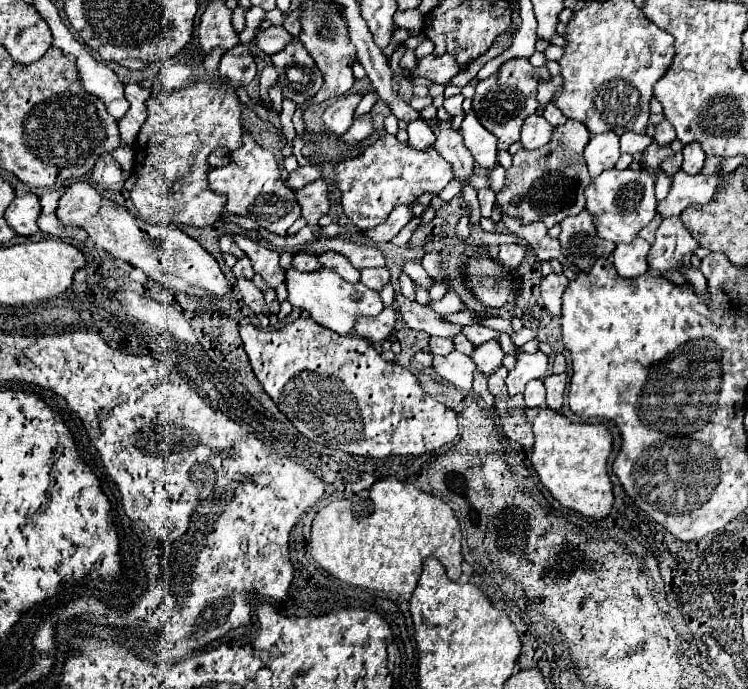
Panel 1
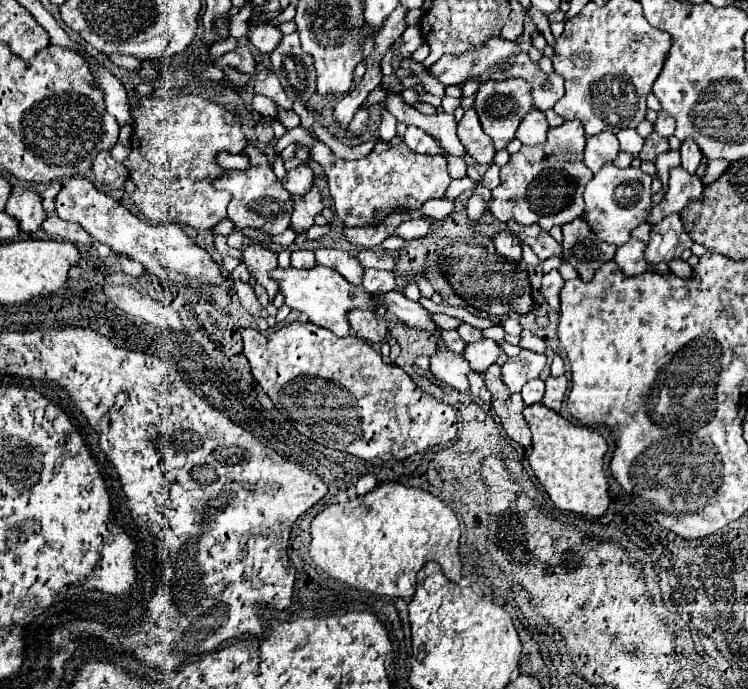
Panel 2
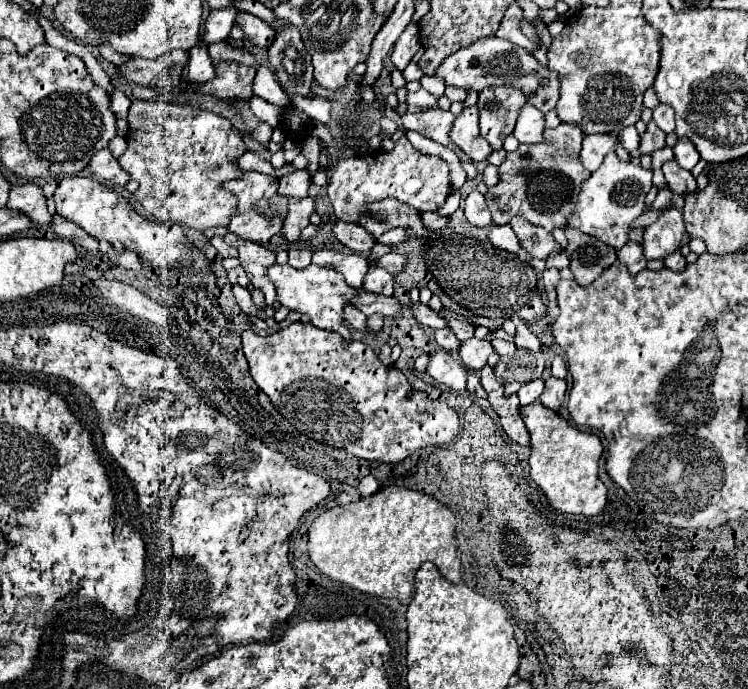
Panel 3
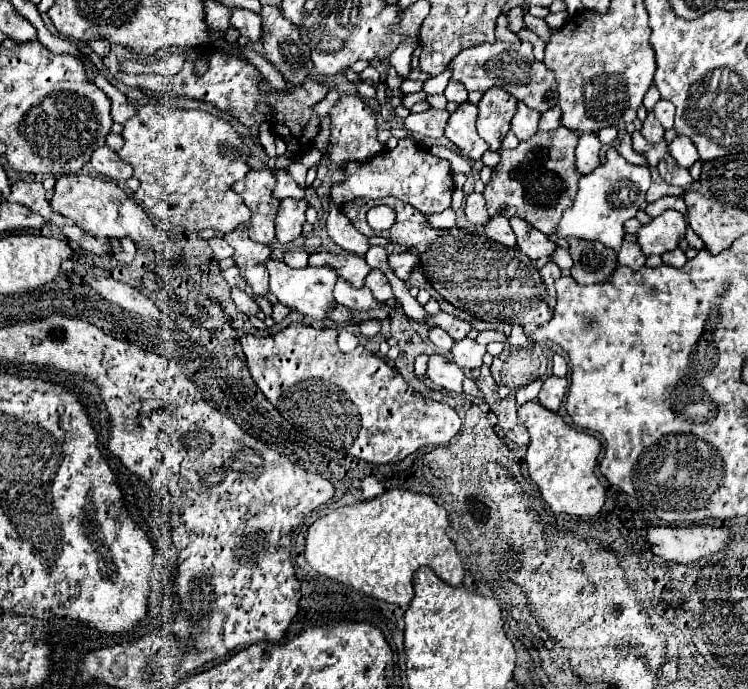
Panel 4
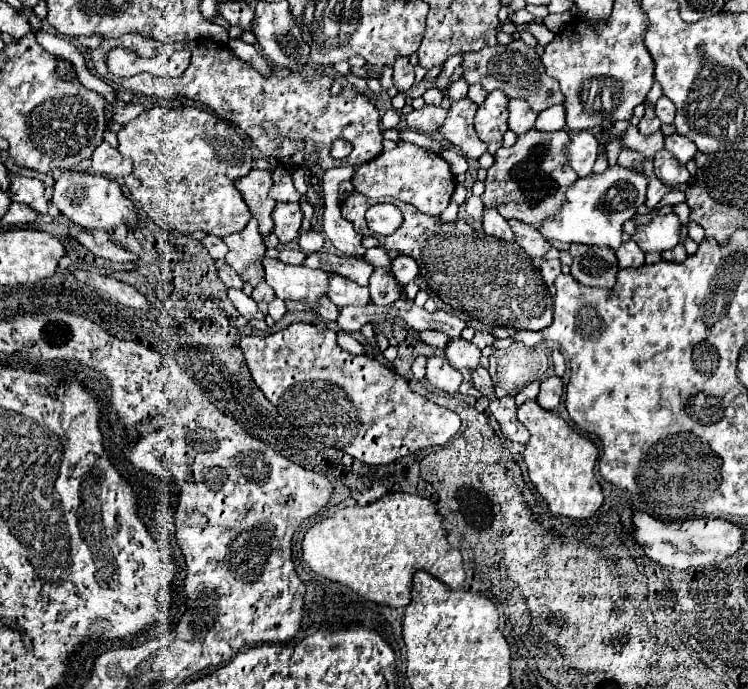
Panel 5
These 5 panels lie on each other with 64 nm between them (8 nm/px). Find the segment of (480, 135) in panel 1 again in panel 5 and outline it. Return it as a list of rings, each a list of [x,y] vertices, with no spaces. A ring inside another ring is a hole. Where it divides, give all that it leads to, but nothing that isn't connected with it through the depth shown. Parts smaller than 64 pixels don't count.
[[[470,98],[452,102],[452,106],[448,110],[448,118],[444,120],[444,124],[438,130],[442,134],[442,138],[446,138],[450,144],[458,146],[466,158],[474,158],[474,160],[478,160],[486,152],[484,142],[478,138],[478,134],[474,130],[476,110],[478,110],[478,106]]]

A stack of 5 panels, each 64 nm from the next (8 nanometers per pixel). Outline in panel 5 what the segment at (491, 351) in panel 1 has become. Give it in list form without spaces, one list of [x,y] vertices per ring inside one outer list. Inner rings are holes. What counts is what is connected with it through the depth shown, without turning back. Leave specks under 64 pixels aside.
[[[452,338],[452,340],[448,340],[448,344],[444,348],[444,356],[458,370],[464,370],[464,368],[474,370],[480,360],[480,350],[472,342],[466,342],[462,338]]]

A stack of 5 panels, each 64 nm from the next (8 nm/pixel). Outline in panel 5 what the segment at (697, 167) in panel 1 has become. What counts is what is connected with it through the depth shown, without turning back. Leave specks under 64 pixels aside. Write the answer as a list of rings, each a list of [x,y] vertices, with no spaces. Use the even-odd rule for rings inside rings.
[[[672,134],[672,136],[664,136],[664,148],[668,152],[672,152],[682,164],[686,164],[688,160],[694,158],[694,154],[698,152],[696,150],[696,144],[680,134]]]

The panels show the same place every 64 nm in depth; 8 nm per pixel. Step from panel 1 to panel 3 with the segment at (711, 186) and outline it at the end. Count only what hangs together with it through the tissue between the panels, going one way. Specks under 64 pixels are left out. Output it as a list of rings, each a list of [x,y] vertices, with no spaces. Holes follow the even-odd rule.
[[[674,160],[666,162],[662,166],[662,172],[664,172],[664,178],[666,178],[666,182],[668,182],[668,186],[670,186],[670,190],[674,194],[686,196],[686,194],[696,192],[696,180],[694,180],[694,176],[688,170],[680,168]],[[646,210],[636,222],[632,222],[632,226],[630,226],[630,230],[634,230],[634,228],[646,228],[646,226],[650,226],[652,222],[656,222],[658,220],[658,216],[660,216],[662,212],[654,212],[654,210]]]

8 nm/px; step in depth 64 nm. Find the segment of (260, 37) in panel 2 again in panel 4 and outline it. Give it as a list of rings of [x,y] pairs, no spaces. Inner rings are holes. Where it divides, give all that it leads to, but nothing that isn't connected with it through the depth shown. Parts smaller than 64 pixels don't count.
[[[230,8],[230,26],[240,30],[240,34],[248,36],[252,42],[260,40],[262,22],[260,22],[260,16],[256,12],[252,12],[252,10]]]

